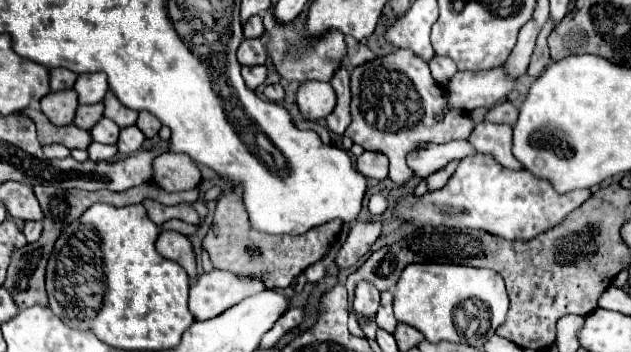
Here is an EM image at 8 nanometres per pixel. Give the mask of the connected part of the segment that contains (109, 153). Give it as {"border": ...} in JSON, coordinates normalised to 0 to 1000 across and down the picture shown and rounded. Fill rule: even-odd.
{"border":[[[144,406],[141,423],[141,452],[144,457],[176,457],[185,440],[185,412],[160,412],[160,406]]]}

